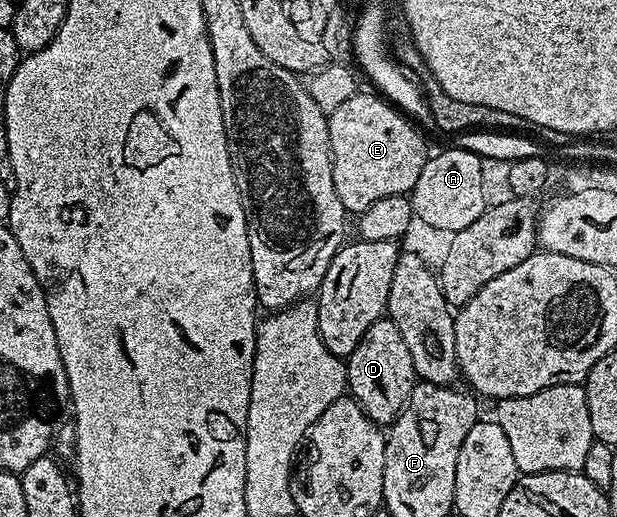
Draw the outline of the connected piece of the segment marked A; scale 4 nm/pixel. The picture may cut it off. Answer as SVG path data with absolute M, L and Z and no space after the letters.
M458 147L443 148L436 156L428 157L408 197L415 220L436 231L444 231L446 235L457 233L474 223L487 209L482 196L482 163L481 156Z

